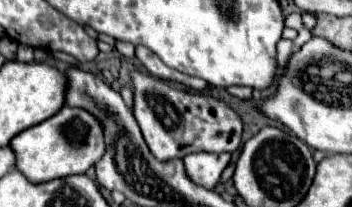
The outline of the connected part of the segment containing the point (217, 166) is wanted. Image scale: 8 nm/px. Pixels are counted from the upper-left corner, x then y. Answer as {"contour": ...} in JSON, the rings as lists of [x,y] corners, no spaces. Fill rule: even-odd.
{"contour":[[[188,154],[184,158],[184,166],[186,166],[186,174],[190,176],[190,180],[194,180],[196,184],[204,186],[204,188],[216,188],[224,168],[230,162],[230,154]]]}

